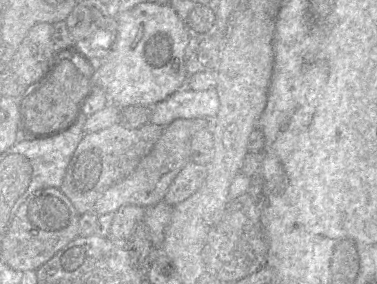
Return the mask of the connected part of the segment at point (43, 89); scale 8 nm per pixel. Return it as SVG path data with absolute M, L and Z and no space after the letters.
M73 50L60 51L57 59L60 62L52 69L44 84L33 93L23 106L23 116L26 127L35 133L52 133L69 128L76 116L79 103L92 87L90 79L81 68L68 59L77 55Z

